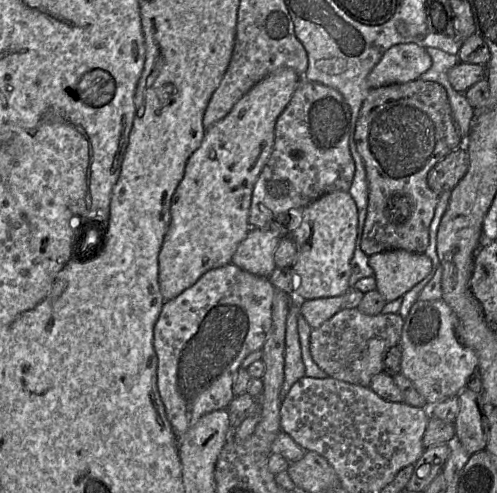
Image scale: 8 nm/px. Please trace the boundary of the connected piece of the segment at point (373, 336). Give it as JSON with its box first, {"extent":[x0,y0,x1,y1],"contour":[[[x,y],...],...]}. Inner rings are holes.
{"extent":[311,308,404,387],"contour":[[[357,308],[342,309],[319,328],[311,330],[312,359],[329,377],[370,387],[372,377],[384,370],[383,359],[387,351],[399,345],[404,319],[398,313],[366,315]]]}

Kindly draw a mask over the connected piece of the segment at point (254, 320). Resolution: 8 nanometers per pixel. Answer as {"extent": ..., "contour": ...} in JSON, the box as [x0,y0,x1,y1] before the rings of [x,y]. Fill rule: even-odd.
{"extent":[153,263,276,437],"contour":[[[229,263],[203,274],[176,298],[165,301],[153,328],[158,359],[157,387],[175,436],[181,437],[210,412],[227,409],[234,398],[233,383],[244,358],[261,350],[272,324],[276,289],[268,278],[253,275]]]}

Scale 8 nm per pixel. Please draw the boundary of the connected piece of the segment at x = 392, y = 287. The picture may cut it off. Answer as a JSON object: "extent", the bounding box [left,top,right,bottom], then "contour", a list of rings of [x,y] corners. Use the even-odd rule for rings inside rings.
{"extent":[369,250,432,302],"contour":[[[391,250],[369,256],[376,290],[386,302],[402,298],[431,271],[432,261],[424,253]]]}

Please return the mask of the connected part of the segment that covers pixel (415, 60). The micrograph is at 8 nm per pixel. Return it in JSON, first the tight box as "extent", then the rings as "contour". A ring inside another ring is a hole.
{"extent":[367,43,432,88],"contour":[[[415,43],[390,47],[367,77],[370,88],[406,83],[420,78],[430,69],[432,59],[426,49]]]}

